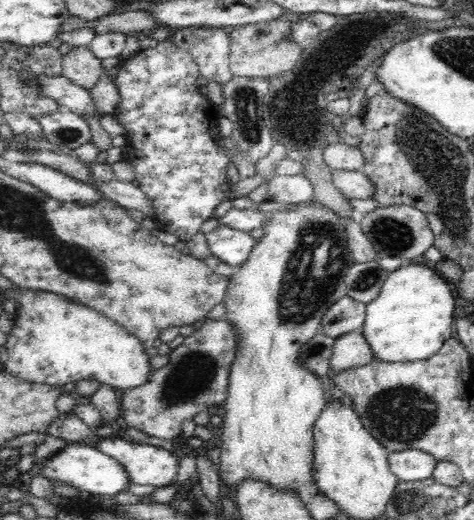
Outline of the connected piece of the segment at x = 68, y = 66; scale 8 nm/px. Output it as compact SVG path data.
M89 45L71 47L70 52L63 56L61 74L73 84L78 84L87 90L92 89L102 74L102 61L96 58Z

